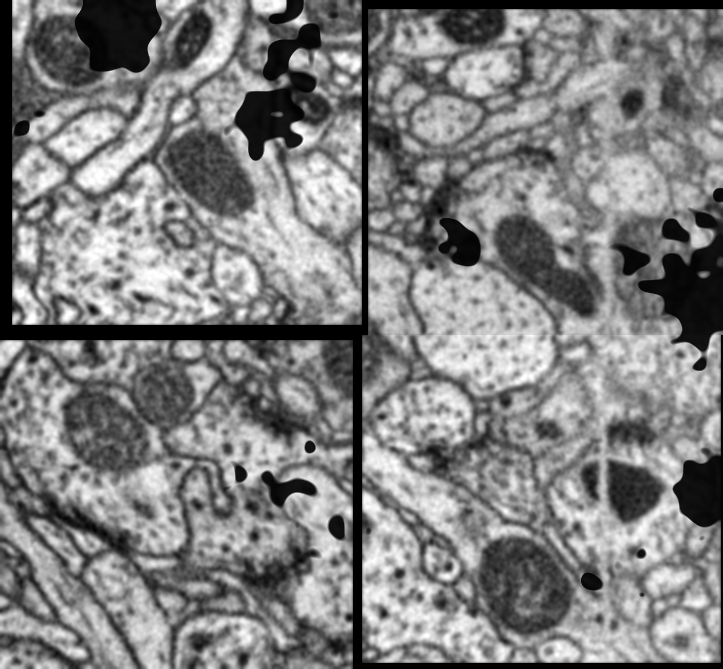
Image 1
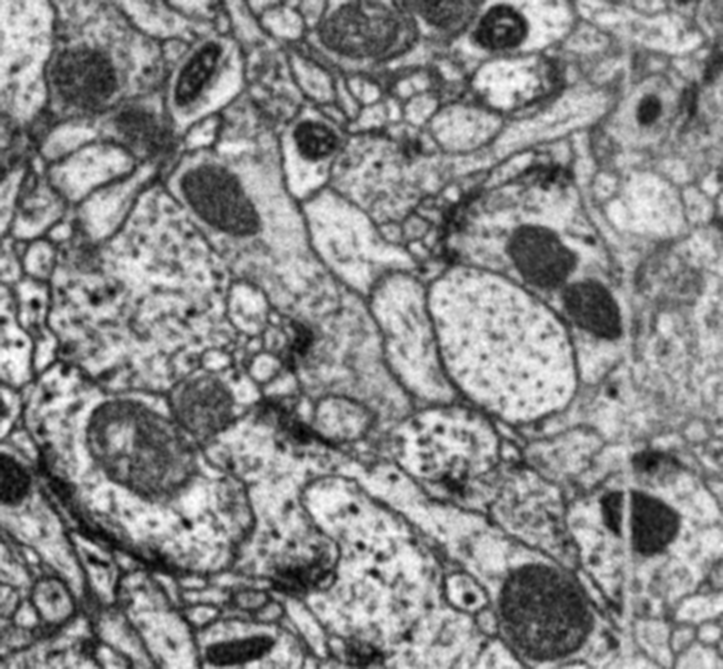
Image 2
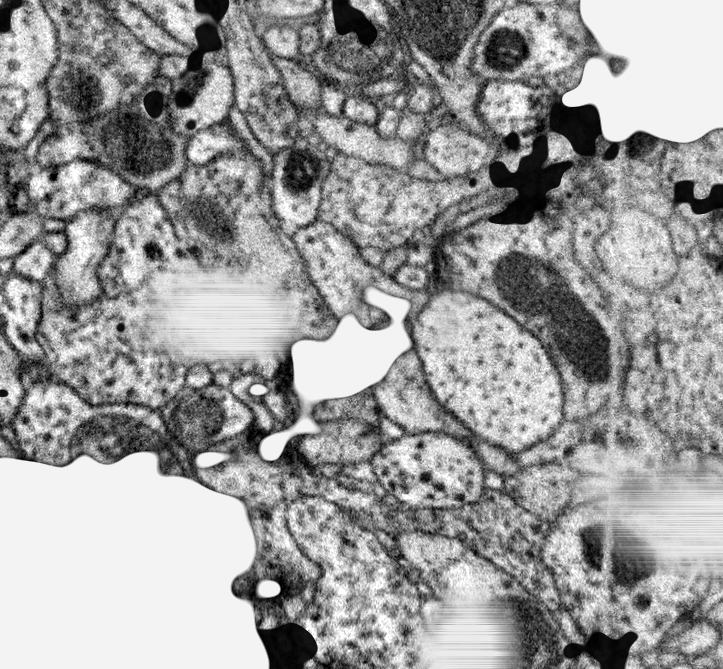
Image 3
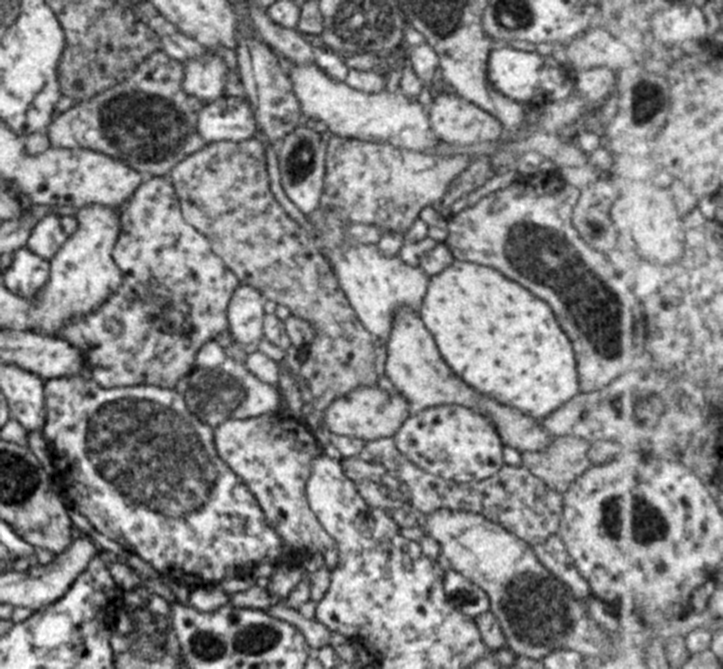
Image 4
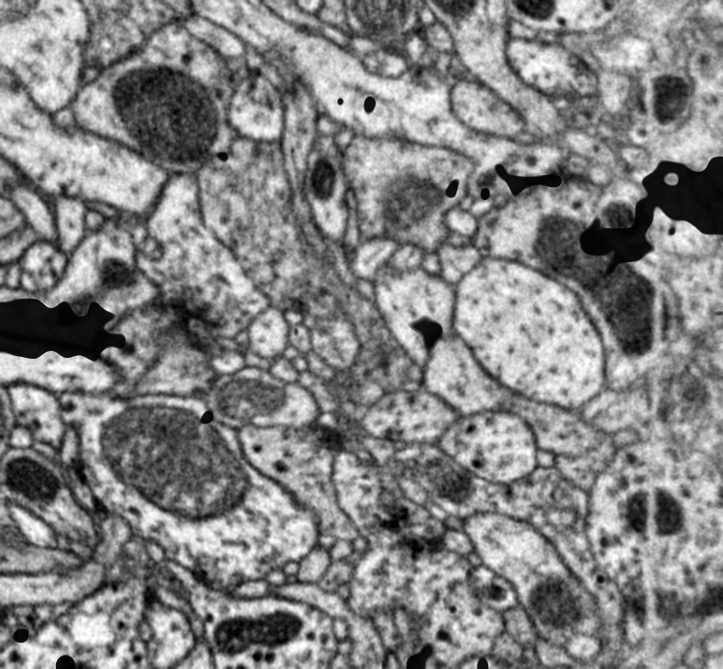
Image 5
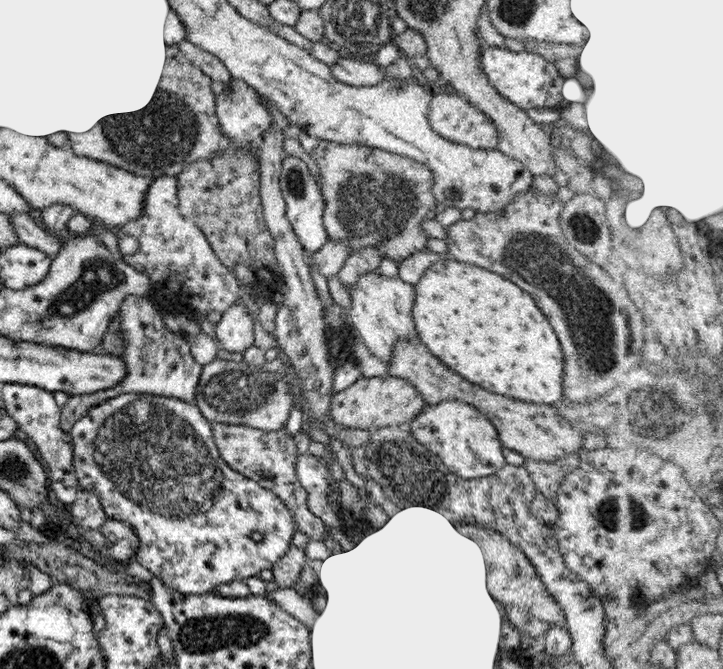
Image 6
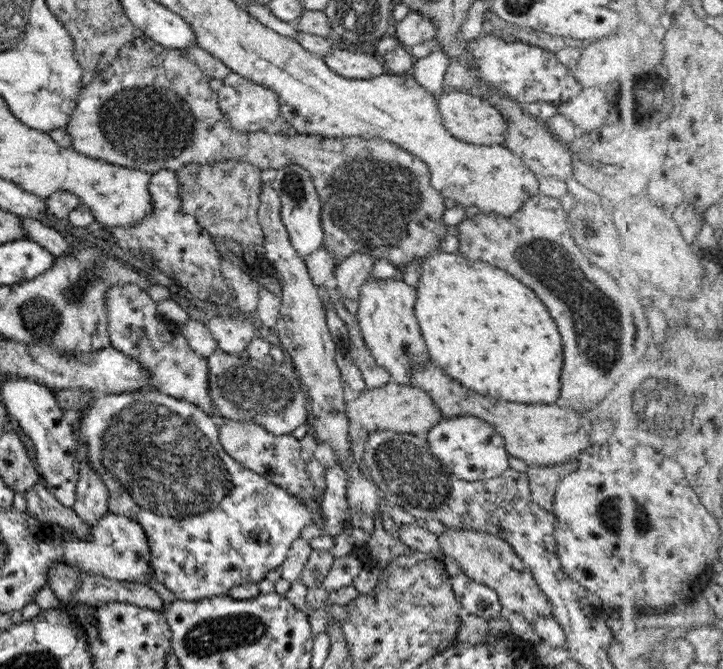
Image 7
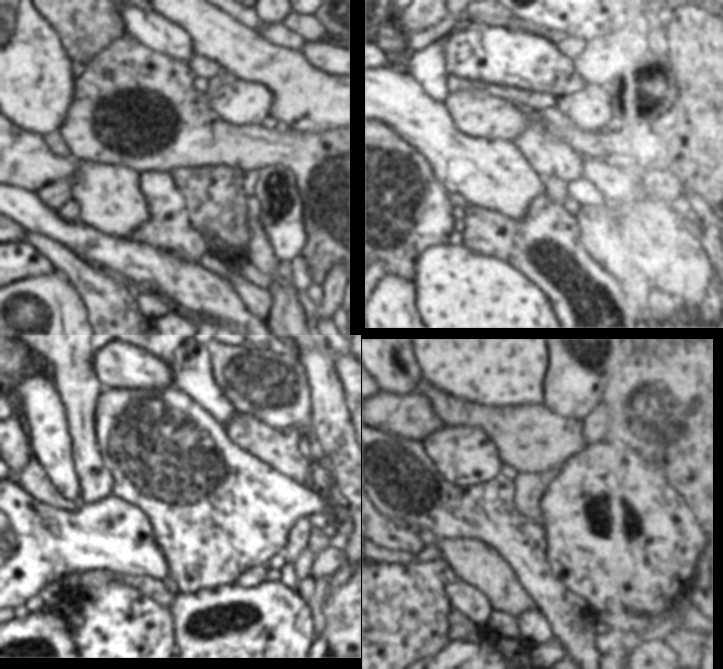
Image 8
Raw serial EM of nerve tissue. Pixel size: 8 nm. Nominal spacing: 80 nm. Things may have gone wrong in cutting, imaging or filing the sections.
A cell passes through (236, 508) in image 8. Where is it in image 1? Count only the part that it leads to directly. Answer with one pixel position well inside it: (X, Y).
(85, 450)

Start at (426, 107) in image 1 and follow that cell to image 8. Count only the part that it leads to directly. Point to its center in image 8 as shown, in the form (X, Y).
(474, 113)

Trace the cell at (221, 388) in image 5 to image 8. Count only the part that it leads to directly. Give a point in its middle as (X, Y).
(271, 387)

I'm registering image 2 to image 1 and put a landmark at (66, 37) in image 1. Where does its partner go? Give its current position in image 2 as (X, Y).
(80, 65)

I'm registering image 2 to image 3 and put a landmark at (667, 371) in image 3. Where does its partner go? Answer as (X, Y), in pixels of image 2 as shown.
(680, 336)

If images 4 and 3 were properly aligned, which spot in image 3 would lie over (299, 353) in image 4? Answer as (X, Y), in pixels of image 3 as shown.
(286, 375)

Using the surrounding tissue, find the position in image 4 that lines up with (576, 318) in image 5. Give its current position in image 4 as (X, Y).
(544, 324)

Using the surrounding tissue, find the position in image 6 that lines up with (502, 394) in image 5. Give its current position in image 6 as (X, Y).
(459, 382)

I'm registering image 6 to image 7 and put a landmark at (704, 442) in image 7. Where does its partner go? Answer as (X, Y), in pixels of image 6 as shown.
(702, 447)

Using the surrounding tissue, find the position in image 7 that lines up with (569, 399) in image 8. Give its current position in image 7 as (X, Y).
(580, 395)

